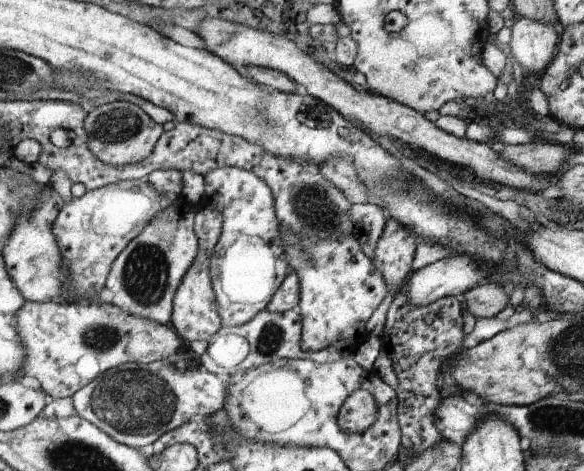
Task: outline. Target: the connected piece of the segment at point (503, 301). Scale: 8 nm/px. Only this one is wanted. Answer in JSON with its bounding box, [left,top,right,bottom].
[461,282,510,320]

